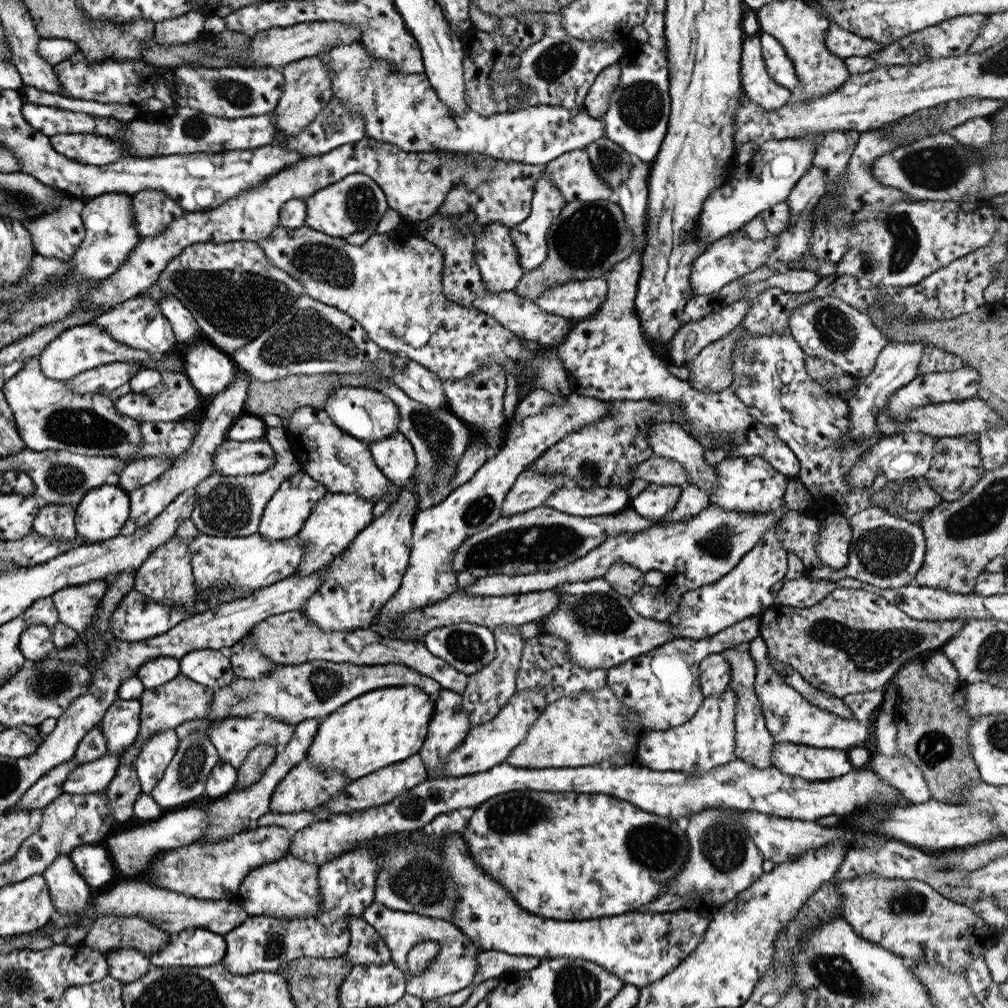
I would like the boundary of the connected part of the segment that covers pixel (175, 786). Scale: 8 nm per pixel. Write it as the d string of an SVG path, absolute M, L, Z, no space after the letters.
M198 732L187 734L179 740L174 758L163 772L162 780L152 790L152 799L167 811L184 808L188 802L204 796L207 779L219 760L219 752L206 735Z

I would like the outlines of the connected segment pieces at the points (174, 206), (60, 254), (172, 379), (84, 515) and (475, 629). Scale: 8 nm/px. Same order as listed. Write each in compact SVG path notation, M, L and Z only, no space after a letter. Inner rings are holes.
M146 189L131 197L138 232L143 237L158 236L185 210L166 192Z
M70 196L59 208L29 220L26 228L31 234L35 252L68 262L85 237L82 207L81 198Z
M165 372L162 381L163 386L165 386L163 391L154 393L152 396L130 392L116 398L114 402L116 410L138 422L172 422L183 420L186 414L190 414L190 412L194 412L196 408L199 408L199 392L192 386L184 372Z
M115 481L90 489L75 507L75 527L77 536L81 536L87 544L101 543L120 535L121 528L129 519L129 495Z
M460 623L435 628L423 636L422 643L434 656L445 660L458 672L467 675L487 667L496 656L495 636L492 629L486 628L484 625Z

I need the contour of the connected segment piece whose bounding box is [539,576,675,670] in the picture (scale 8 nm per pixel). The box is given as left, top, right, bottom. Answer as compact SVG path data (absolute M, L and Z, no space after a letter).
M602 576L592 580L567 582L552 590L561 596L561 603L550 616L545 616L539 622L542 634L564 639L569 646L569 658L575 666L608 670L632 657L654 651L656 647L675 638L671 619L660 622L639 615L630 599L616 592Z

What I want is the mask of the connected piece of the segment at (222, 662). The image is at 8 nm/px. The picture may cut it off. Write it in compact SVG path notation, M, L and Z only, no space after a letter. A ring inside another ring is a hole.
M198 649L179 660L180 672L198 684L218 689L234 680L234 671L228 653L221 649Z

